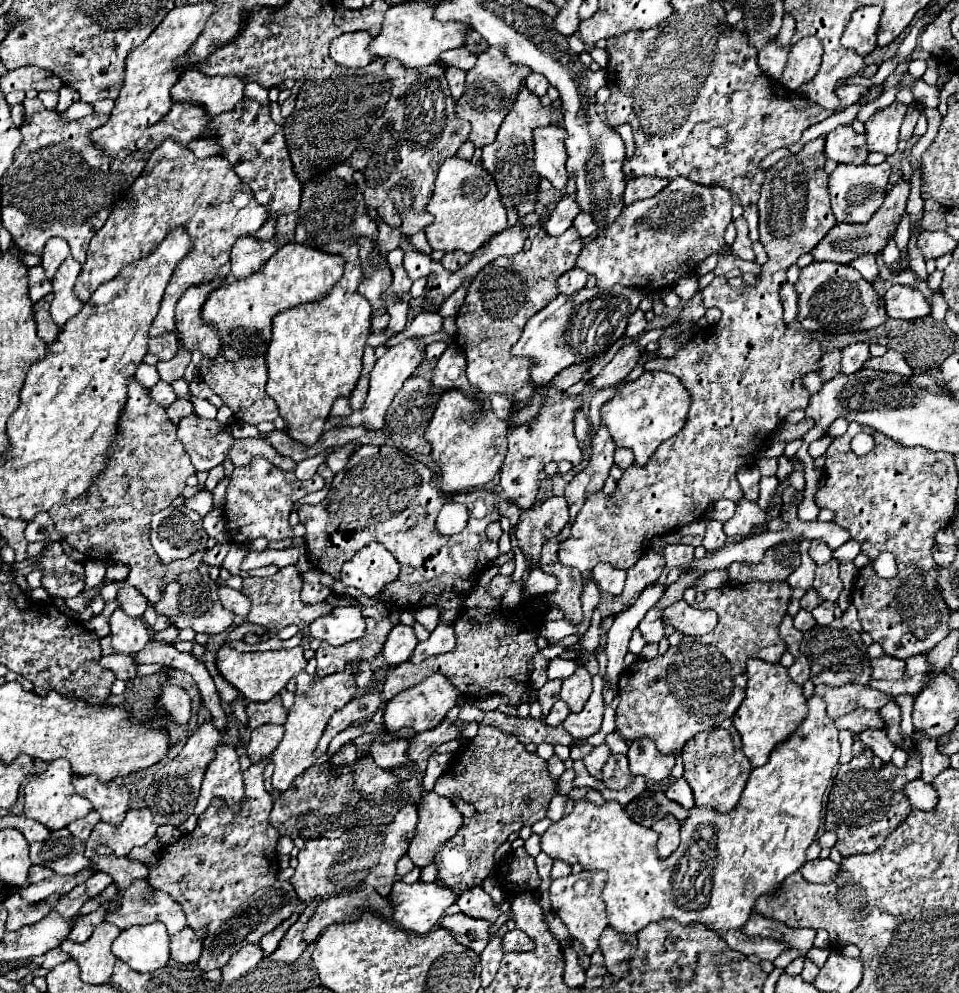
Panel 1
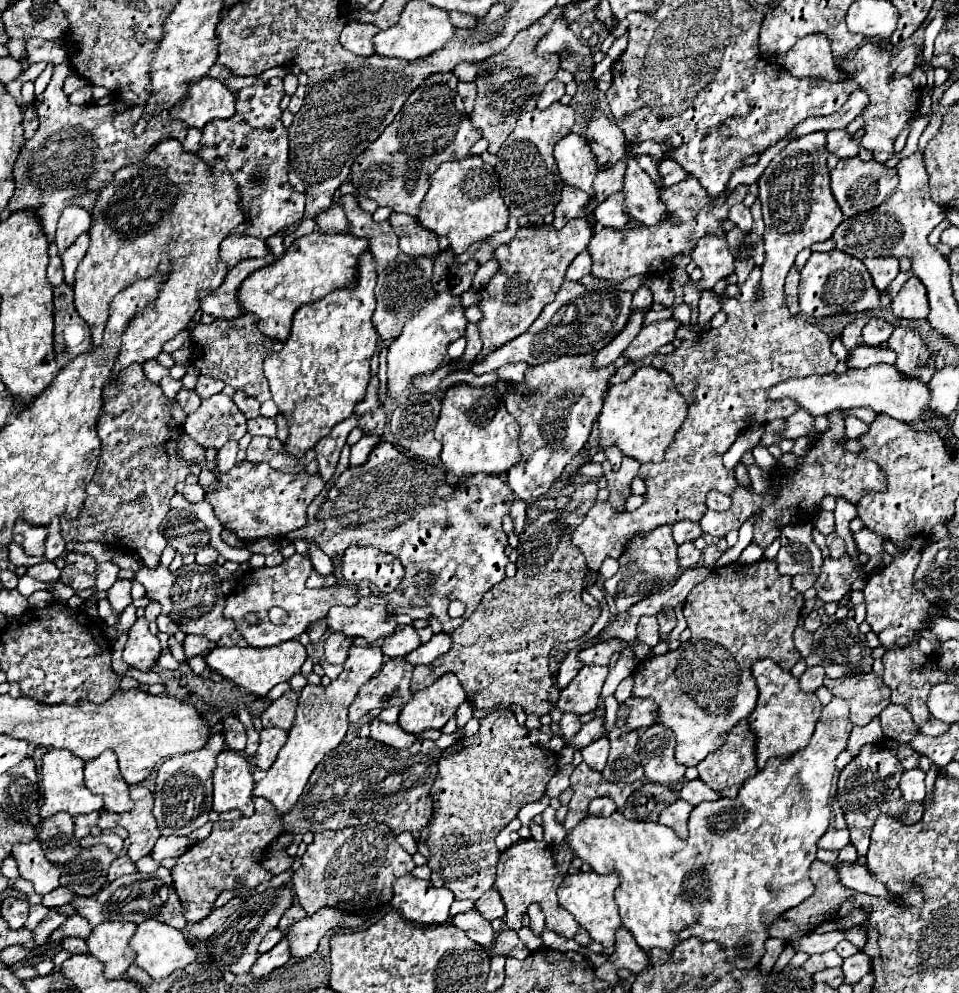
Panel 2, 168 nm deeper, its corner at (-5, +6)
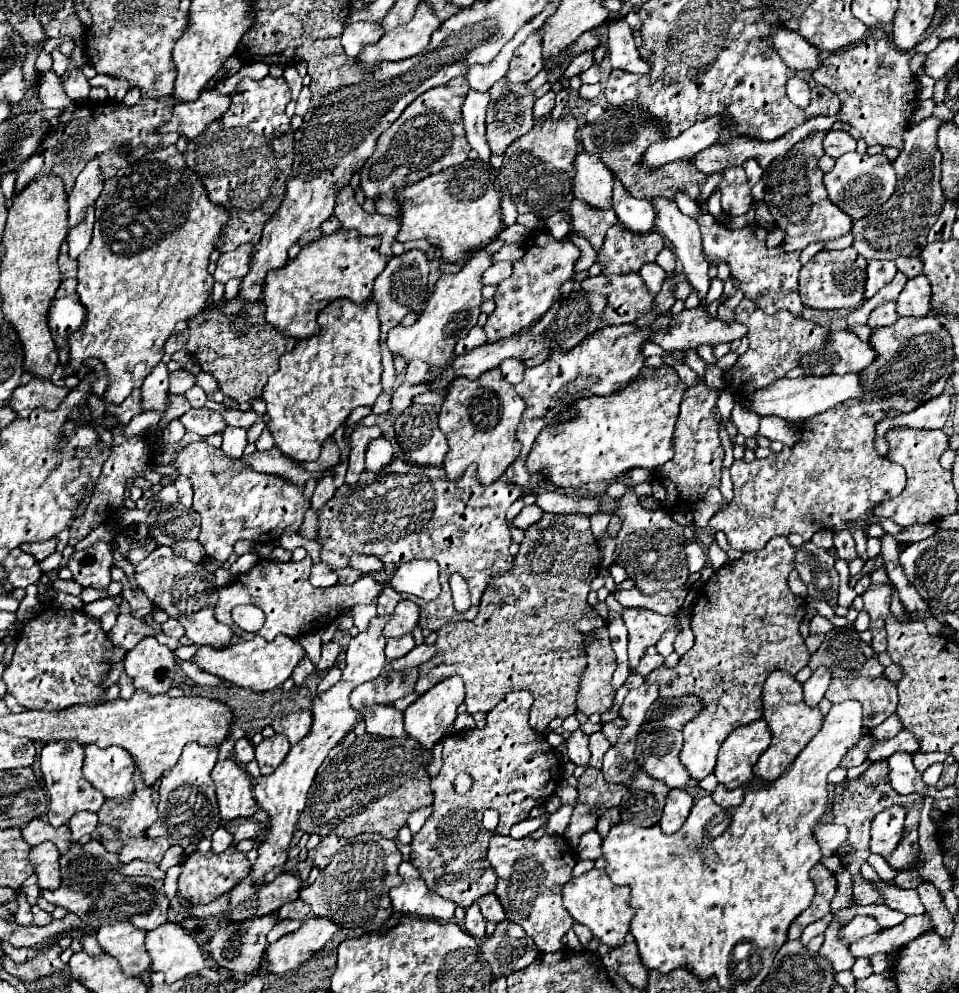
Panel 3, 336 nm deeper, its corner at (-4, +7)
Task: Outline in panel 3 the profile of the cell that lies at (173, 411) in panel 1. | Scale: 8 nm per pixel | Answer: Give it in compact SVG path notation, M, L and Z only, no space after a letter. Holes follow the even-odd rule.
M192 386L184 396L186 396L188 402L192 404L192 408L202 408L204 402L208 400L208 398L206 398L206 392L204 392L200 386Z

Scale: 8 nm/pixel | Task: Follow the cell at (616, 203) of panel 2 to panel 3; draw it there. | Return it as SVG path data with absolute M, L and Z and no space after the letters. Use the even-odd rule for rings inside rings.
M618 180L614 184L614 212L618 216L618 222L632 232L646 234L654 228L654 206L648 200L638 200L630 196Z

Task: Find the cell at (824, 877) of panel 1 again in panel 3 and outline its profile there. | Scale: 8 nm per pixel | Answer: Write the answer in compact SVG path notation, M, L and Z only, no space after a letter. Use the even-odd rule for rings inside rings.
M872 882L872 884L880 890L880 894L886 898L886 906L890 906L892 910L898 910L906 916L916 916L926 912L916 890L902 890L898 886L888 886L886 882Z

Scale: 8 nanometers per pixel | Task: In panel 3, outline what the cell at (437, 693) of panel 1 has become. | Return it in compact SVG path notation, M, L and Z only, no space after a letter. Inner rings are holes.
M452 676L430 688L426 694L422 694L414 704L410 704L404 710L404 730L408 736L416 738L424 748L432 750L436 742L440 742L448 730L452 728L456 720L456 708L464 702L464 682L460 676Z

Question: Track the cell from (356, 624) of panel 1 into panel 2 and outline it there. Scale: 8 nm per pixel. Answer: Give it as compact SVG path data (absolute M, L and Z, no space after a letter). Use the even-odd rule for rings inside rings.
M369 595L359 597L359 601L351 607L331 607L327 613L327 627L347 637L365 637L373 643L387 637L397 627L385 605L383 595Z

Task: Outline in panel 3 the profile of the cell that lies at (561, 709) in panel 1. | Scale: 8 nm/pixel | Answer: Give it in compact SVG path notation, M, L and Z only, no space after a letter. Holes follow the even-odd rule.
M582 730L572 732L572 736L566 740L568 756L576 766L588 766L590 762L590 750L588 750L588 736Z

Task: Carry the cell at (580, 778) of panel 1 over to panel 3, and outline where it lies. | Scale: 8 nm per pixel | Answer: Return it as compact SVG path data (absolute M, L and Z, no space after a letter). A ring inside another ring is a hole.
M586 768L586 772L578 778L578 806L574 808L570 824L564 832L568 844L576 848L580 836L594 830L594 820L598 820L608 808L618 806L624 792L624 784L610 784L604 780L600 770Z

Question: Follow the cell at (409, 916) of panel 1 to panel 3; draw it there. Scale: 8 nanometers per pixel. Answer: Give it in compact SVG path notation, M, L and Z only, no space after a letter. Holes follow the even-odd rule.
M408 878L390 890L392 908L404 916L424 916L430 920L452 920L456 904L426 888L422 878Z

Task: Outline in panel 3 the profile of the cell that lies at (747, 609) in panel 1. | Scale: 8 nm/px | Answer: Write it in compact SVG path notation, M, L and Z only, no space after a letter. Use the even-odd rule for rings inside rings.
M776 536L762 550L748 552L740 560L722 566L700 588L702 592L692 614L692 632L696 636L694 646L680 658L680 664L676 668L660 666L646 676L648 684L660 686L662 698L694 692L706 702L704 712L700 712L698 718L690 720L682 730L684 748L680 752L680 762L686 766L696 782L714 772L718 750L732 730L762 718L762 686L766 682L766 676L770 674L770 668L778 668L788 672L790 676L796 676L808 664L810 654L804 638L798 632L798 626L806 614L806 600L794 596L786 584L788 574L794 570L794 556L796 548L788 542L788 538Z

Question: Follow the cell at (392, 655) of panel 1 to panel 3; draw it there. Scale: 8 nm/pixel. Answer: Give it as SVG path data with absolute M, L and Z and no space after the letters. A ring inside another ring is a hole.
M406 634L402 638L390 638L388 644L386 644L386 658L394 660L394 658L400 658L400 656L406 656L414 646L416 644L414 644L412 634Z

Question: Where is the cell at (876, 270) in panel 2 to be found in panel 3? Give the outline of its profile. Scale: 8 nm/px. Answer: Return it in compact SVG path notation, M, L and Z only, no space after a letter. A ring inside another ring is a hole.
M870 260L868 262L868 278L864 286L864 298L870 300L880 288L884 288L888 282L892 282L896 274L896 264L890 260Z

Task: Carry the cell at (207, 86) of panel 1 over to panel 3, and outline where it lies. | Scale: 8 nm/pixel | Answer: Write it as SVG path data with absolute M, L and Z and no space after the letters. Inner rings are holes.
M204 90L198 100L182 102L174 106L172 120L164 124L162 132L178 132L188 140L196 138L206 124L218 120L230 108L230 96L222 96L216 90Z

